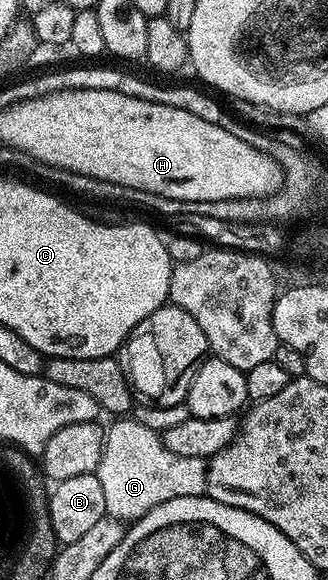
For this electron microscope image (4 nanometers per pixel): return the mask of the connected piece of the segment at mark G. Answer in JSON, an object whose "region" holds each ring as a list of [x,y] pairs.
{"region":[[[118,416],[109,427],[105,427],[106,439],[102,445],[100,464],[96,471],[104,492],[104,504],[107,515],[118,519],[123,524],[135,522],[144,516],[156,504],[164,504],[164,500],[172,500],[176,496],[203,496],[206,494],[206,464],[207,459],[196,456],[175,456],[164,448],[162,435],[152,428],[144,428],[132,416]]]}

